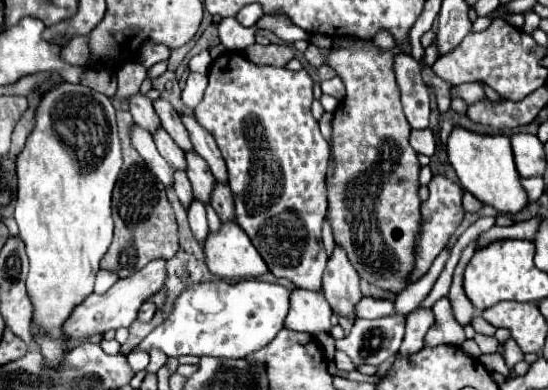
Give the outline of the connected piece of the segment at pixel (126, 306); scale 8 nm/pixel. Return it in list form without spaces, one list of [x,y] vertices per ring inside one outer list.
[[[165,259],[159,261],[151,261],[149,265],[145,265],[141,271],[119,279],[107,293],[103,295],[89,295],[79,307],[75,307],[75,313],[65,321],[65,333],[69,339],[87,339],[91,335],[97,333],[105,333],[109,329],[119,329],[119,327],[129,327],[135,317],[139,307],[143,305],[143,301],[147,301],[153,293],[157,293],[163,287],[167,273],[165,273]]]

